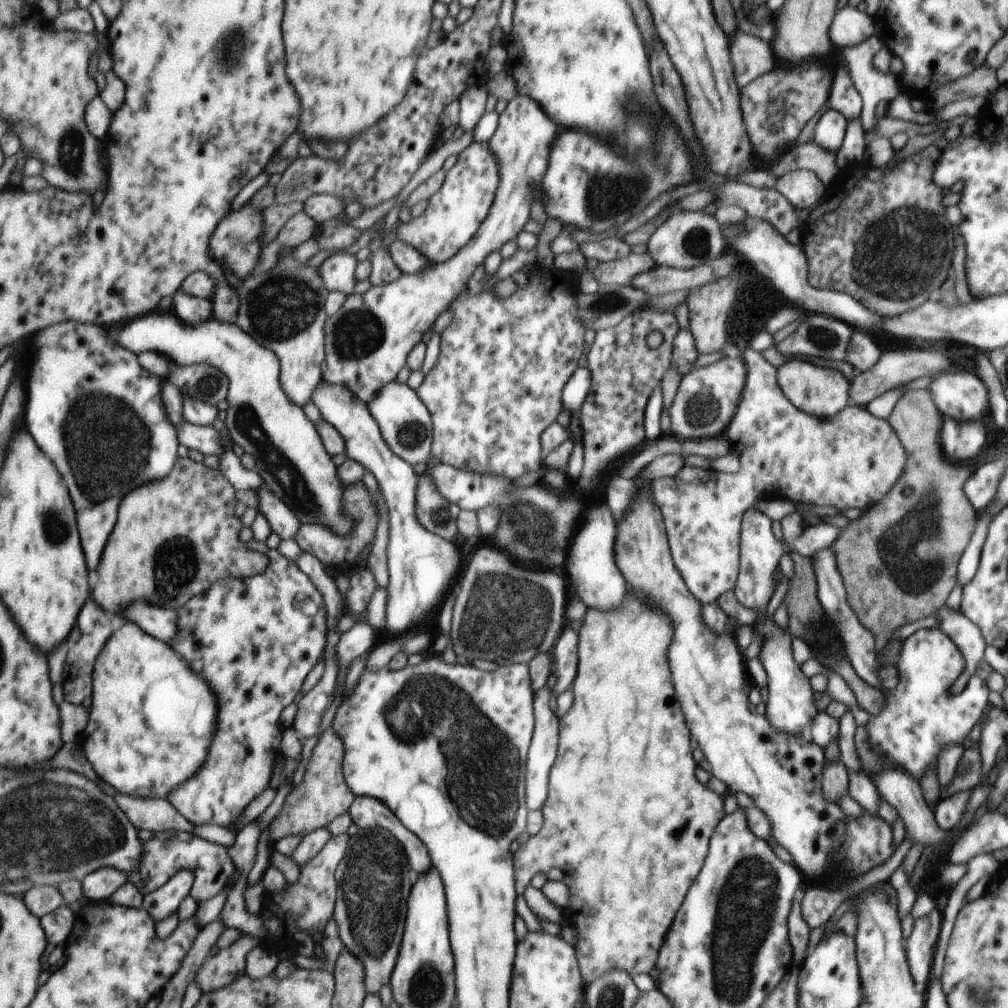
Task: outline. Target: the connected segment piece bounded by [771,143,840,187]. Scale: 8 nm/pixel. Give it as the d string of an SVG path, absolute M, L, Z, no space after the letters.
M792 144L792 149L785 152L771 168L775 176L784 175L793 169L814 172L825 187L834 182L840 171L835 164L835 153L823 150L817 144Z

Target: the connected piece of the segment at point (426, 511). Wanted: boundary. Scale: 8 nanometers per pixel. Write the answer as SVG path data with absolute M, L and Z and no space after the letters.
M421 474L417 476L418 486L415 486L415 518L417 522L431 534L453 542L458 537L456 516L460 508L447 502L441 496L433 482Z

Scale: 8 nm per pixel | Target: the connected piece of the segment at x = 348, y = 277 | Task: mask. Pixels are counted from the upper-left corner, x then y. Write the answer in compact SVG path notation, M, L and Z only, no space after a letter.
M345 252L331 254L320 265L320 273L330 292L343 292L348 297L355 288L355 266L357 260Z

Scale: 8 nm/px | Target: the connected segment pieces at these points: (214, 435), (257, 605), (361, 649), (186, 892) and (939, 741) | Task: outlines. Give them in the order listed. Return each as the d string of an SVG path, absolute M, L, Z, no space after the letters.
M186 421L183 426L176 429L177 438L188 448L199 450L203 455L215 455L219 459L225 454L227 440L213 426L199 426Z
M253 539L250 545L269 556L267 570L245 580L221 578L209 590L191 598L185 606L177 609L179 634L173 642L169 642L191 670L199 672L212 684L219 696L219 722L211 742L213 756L207 756L197 773L167 796L167 800L181 811L188 822L197 826L213 822L227 829L233 828L233 824L241 820L245 808L269 788L273 764L281 750L279 744L283 742L281 714L295 702L307 674L321 655L326 656L329 624L325 596L321 590L296 561L281 554L278 549L271 550L257 539Z
M357 620L348 631L343 633L337 644L337 660L341 668L347 668L349 662L372 647L374 630L363 620Z
M181 870L163 888L143 896L143 906L151 914L153 920L161 922L161 920L177 914L179 904L191 895L194 882L193 870Z
M937 627L919 628L904 639L894 667L897 672L897 686L890 690L889 694L885 694L883 708L875 716L869 716L865 730L869 736L869 744L873 746L873 752L877 752L881 756L881 760L885 760L889 766L893 766L897 770L907 772L911 778L919 780L923 776L925 768L935 766L937 756L945 746L961 745L961 742L967 736L969 737L973 724L981 716L981 710L987 702L987 694L990 690L987 690L987 686L981 678L971 675L957 696L949 694L953 680L960 676L965 669L965 660L951 639Z

